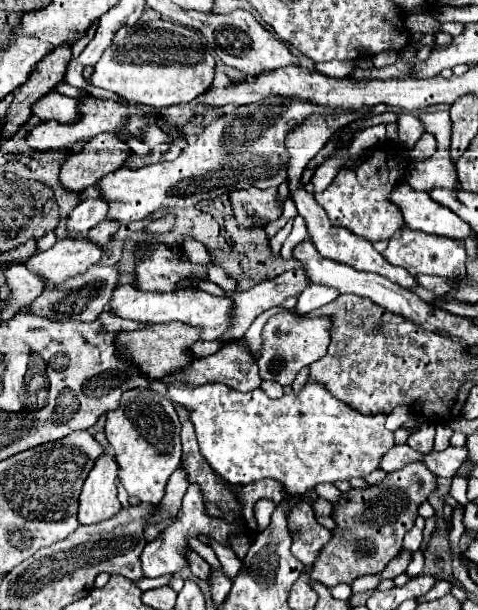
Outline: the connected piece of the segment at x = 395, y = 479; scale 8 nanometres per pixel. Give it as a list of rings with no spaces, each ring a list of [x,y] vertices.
[[[409,463],[399,471],[387,473],[387,477],[367,489],[351,489],[341,495],[339,505],[332,504],[323,498],[312,504],[316,516],[330,516],[335,519],[337,529],[333,539],[319,553],[311,569],[311,579],[323,583],[325,587],[335,587],[337,583],[353,583],[361,575],[381,573],[383,567],[401,551],[405,533],[413,527],[417,519],[417,507],[427,501],[429,493],[437,485],[437,475],[427,471],[425,463]]]

